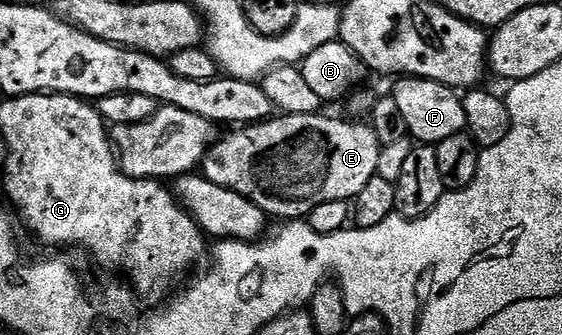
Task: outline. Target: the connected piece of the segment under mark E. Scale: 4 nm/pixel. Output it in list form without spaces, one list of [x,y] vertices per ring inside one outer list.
[[[326,114],[273,116],[267,122],[225,133],[228,135],[225,138],[223,135],[206,152],[202,173],[214,184],[222,184],[222,188],[230,188],[238,192],[238,196],[249,198],[272,220],[304,220],[318,204],[330,204],[330,200],[355,200],[358,192],[376,177],[380,141],[371,125],[360,120],[343,122],[340,118],[327,118]]]

